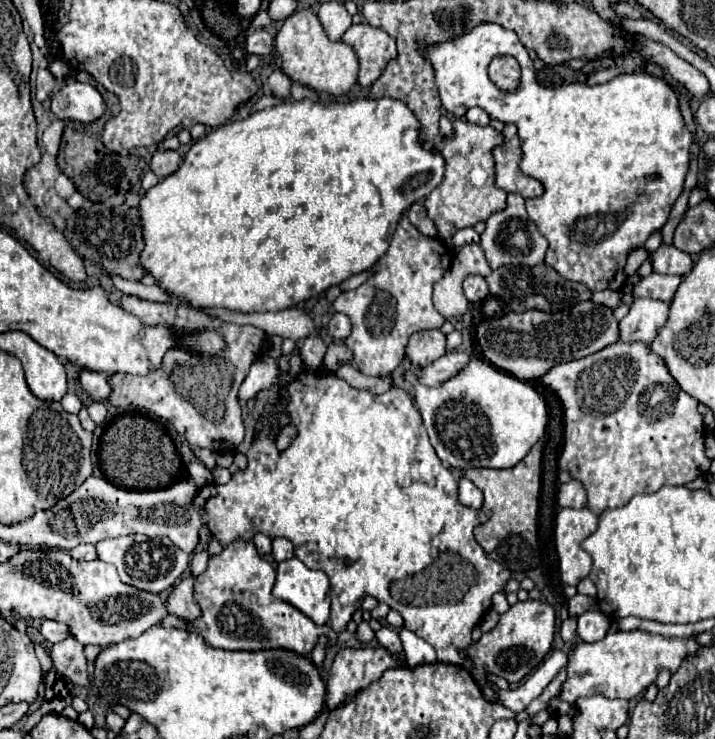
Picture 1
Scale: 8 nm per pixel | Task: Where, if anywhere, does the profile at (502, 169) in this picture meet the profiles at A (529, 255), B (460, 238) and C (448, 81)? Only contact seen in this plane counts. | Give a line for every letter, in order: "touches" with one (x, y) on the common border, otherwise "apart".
A: touches (514, 192)
B: apart
C: touches (520, 147)

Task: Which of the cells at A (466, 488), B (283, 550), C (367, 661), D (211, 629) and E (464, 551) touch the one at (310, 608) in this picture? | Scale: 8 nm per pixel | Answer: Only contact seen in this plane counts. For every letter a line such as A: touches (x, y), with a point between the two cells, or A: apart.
A: apart
B: touches (285, 560)
C: apart
D: touches (292, 604)
E: touches (327, 578)

